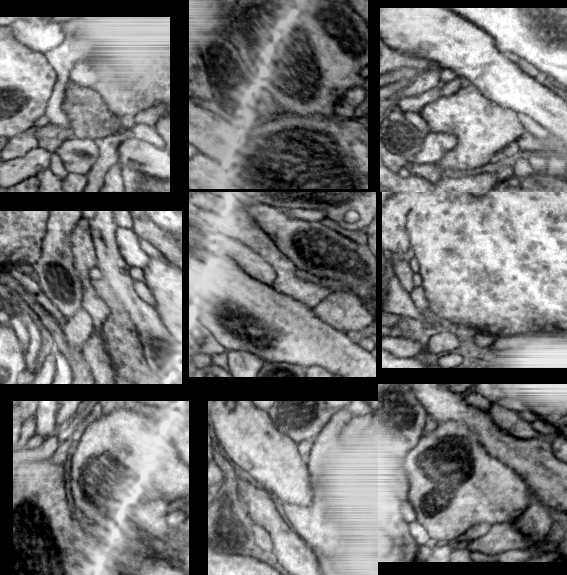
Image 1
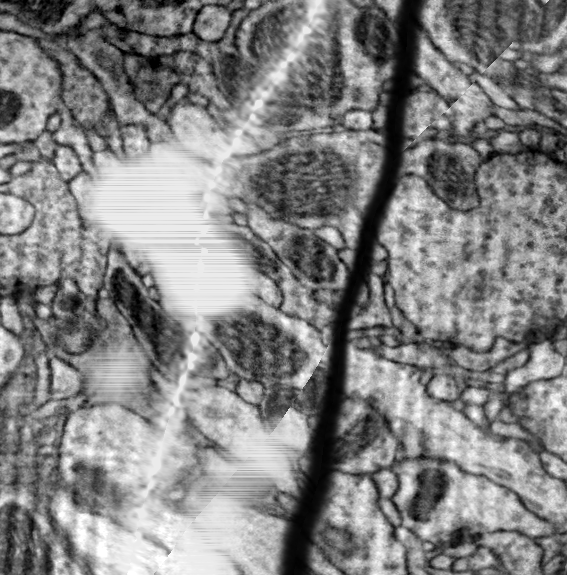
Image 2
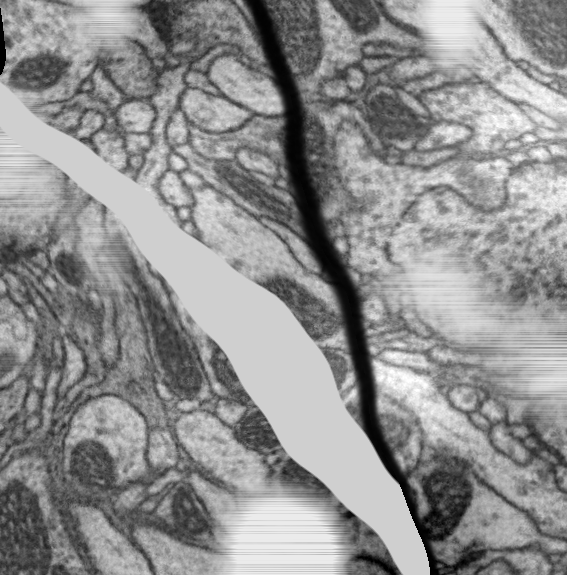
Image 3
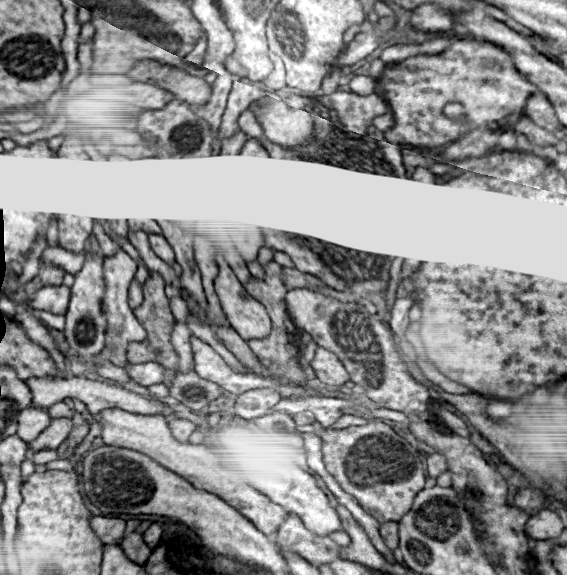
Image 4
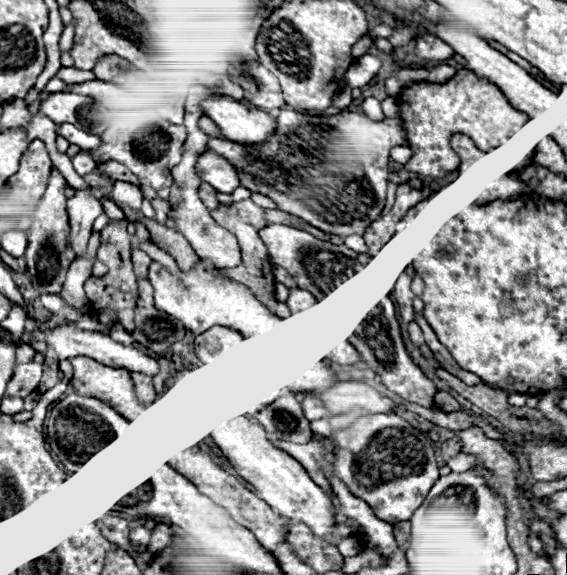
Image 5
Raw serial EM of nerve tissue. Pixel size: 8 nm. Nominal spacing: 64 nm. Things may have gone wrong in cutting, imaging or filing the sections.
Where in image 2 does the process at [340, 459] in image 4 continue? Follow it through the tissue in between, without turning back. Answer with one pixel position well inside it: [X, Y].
[353, 439]

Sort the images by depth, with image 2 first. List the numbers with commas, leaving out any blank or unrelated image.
2, 3, 1, 5, 4

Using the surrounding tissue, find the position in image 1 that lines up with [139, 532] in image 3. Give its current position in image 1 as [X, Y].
[174, 542]

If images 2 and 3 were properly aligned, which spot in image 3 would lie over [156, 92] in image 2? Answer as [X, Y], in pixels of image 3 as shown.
[186, 44]

